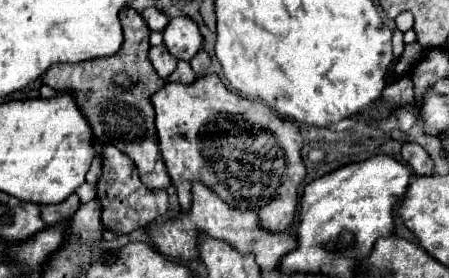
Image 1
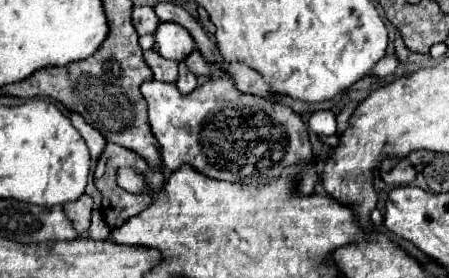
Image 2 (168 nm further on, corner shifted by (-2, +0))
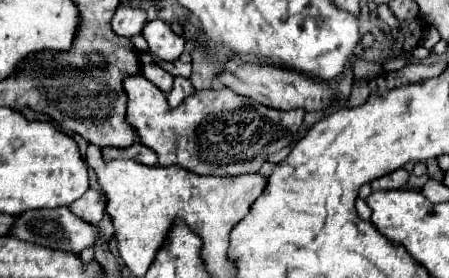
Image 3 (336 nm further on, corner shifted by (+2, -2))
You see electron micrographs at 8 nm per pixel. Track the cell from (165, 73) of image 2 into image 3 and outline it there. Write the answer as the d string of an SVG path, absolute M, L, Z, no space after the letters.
M142 52L142 54L140 54L140 64L142 64L142 76L148 78L152 84L156 84L162 92L168 94L170 88L172 88L174 76L170 76L170 74L158 64L158 60L156 60L152 54Z

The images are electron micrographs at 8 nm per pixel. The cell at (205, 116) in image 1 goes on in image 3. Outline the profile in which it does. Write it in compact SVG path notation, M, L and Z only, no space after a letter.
M140 74L124 78L124 90L128 94L126 118L138 132L140 142L158 154L158 164L178 164L202 176L240 176L258 172L268 154L280 152L294 140L304 120L302 108L278 112L224 88L196 91L178 108L170 108L162 90Z

